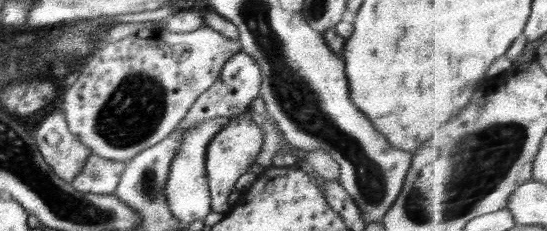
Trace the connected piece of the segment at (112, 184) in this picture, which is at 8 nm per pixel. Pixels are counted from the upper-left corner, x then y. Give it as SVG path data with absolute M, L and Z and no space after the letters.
M91 154L78 176L69 184L82 194L113 195L127 162Z

